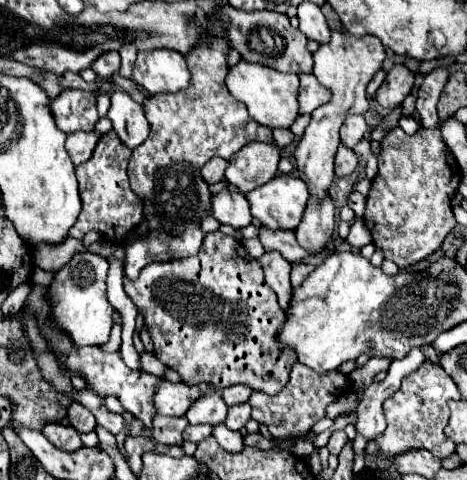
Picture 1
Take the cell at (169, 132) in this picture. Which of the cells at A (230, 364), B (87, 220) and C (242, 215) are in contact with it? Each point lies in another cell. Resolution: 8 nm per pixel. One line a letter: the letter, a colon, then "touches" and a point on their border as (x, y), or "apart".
A: touches (178, 258)
B: touches (131, 187)
C: touches (211, 205)

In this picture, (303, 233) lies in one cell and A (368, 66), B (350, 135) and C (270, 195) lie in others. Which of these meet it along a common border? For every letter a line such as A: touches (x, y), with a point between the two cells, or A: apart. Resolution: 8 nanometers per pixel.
A: touches (319, 198)
B: apart
C: touches (303, 213)

